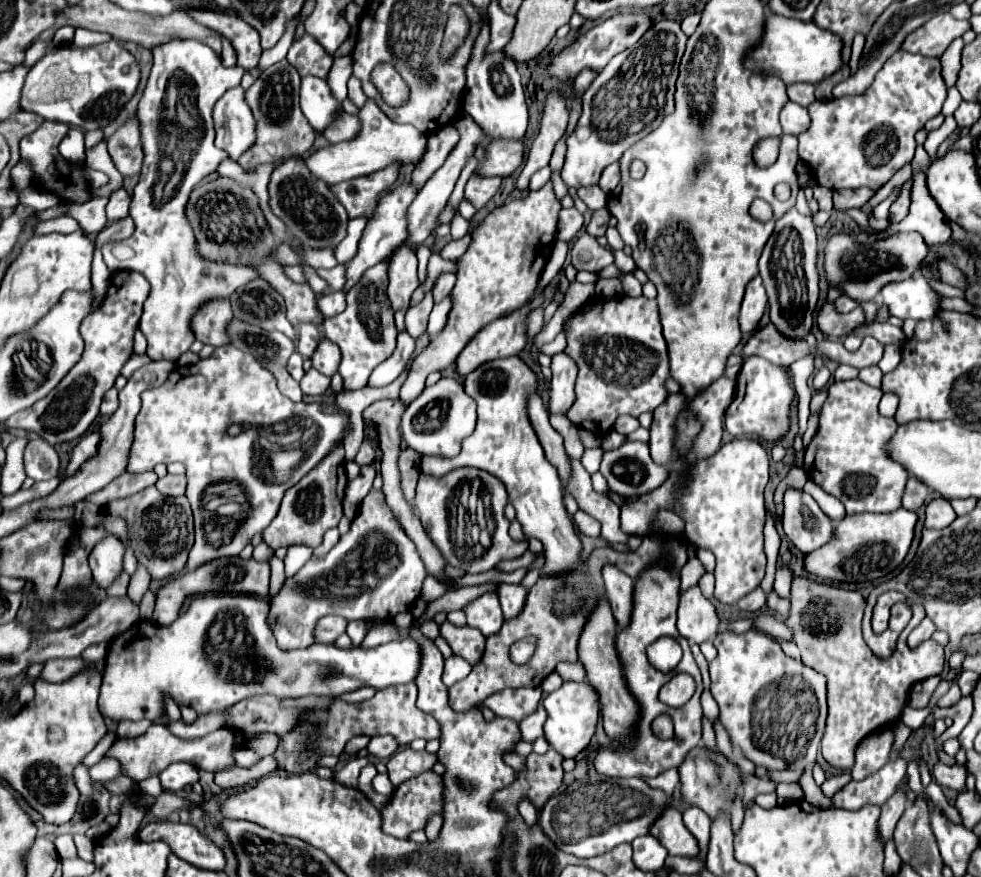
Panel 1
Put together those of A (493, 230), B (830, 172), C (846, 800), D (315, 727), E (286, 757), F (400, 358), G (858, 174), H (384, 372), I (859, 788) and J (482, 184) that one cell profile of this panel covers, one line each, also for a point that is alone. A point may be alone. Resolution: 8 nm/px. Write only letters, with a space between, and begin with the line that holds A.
A
B G
C I
D E
F H
J

